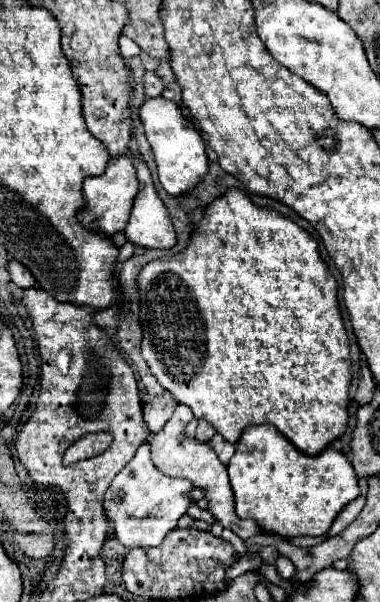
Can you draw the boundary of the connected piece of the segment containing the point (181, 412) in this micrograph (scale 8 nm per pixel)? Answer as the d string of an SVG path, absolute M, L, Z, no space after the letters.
M178 405L172 419L164 425L164 429L160 433L154 435L154 465L156 465L156 469L160 469L168 477L188 479L188 481L192 481L192 485L196 489L202 489L204 497L208 501L208 511L222 523L222 527L232 529L240 539L250 539L254 535L262 535L264 531L260 531L260 525L256 521L240 519L236 515L234 493L232 493L232 487L230 487L230 481L228 481L226 465L218 461L216 453L206 443L198 443L196 439L186 439L182 435L184 427L192 419L194 419L194 413L186 405Z

